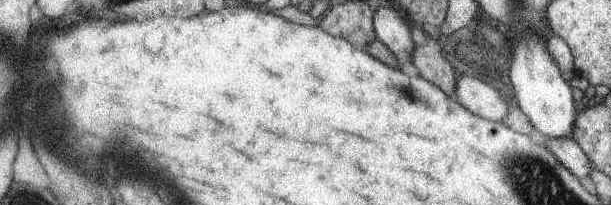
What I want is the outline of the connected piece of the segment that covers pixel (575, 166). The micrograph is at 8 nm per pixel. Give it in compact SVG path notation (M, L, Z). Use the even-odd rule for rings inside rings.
M572 138L545 139L543 145L556 157L559 163L569 169L572 175L575 175L577 178L589 175L592 164Z

